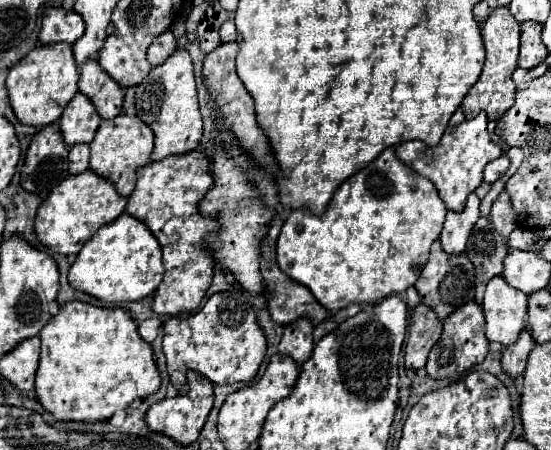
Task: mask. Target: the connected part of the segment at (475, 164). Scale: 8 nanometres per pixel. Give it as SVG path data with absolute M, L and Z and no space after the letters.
M481 111L473 119L465 119L463 123L455 127L445 129L445 171L443 175L423 175L429 181L435 183L439 195L443 197L447 209L461 211L463 203L467 201L467 195L479 187L483 181L483 167L501 155L501 147L495 145L487 135L487 115Z

